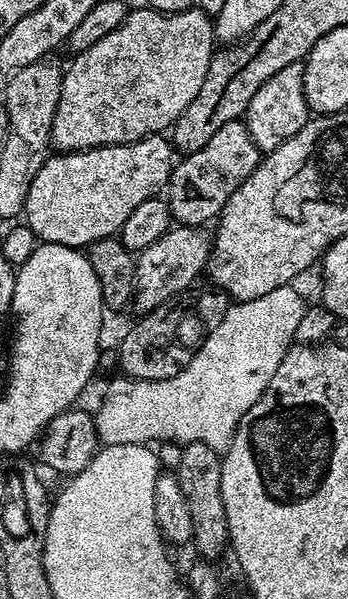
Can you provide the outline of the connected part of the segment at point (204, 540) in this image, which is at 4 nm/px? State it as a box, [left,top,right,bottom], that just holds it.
[176,443,230,559]

